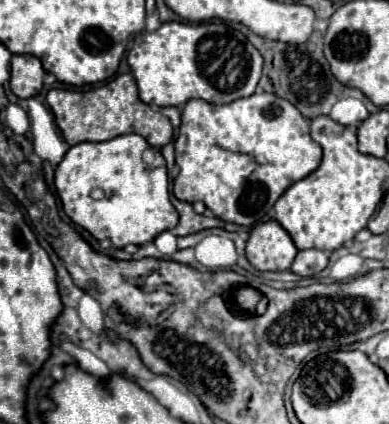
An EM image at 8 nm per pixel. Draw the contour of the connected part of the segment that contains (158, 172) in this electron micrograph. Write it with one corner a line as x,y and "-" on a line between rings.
123,134
105,142
81,142
71,146
55,168
55,188
63,212
97,240
109,238
117,248
151,242
159,232
175,228
179,214
169,200
163,156
155,152
161,166
157,166
157,162
145,164
143,152
147,148
147,140
139,134

